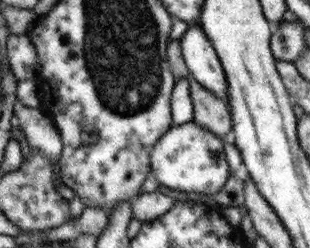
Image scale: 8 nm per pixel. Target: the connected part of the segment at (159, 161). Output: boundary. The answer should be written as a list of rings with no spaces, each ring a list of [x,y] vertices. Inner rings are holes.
[[[193,120],[186,124],[173,124],[152,149],[151,172],[160,186],[170,190],[215,195],[220,192],[230,176],[223,144],[221,137]]]

